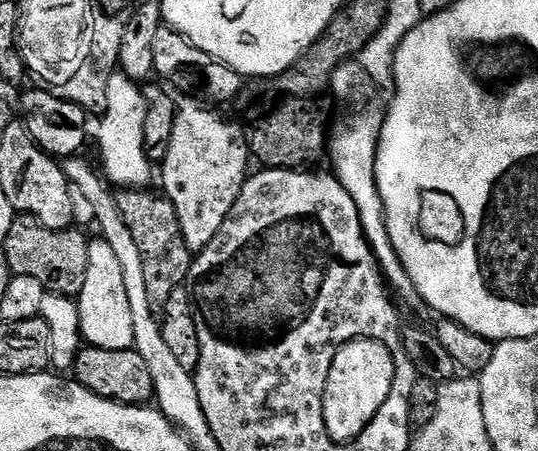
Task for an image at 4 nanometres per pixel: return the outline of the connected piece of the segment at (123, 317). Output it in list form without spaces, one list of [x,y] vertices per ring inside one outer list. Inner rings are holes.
[[[101,239],[91,240],[88,247],[88,276],[84,278],[84,291],[76,298],[81,340],[86,345],[112,351],[135,348],[134,309],[130,306],[130,289],[126,286],[126,277],[127,270],[120,267],[112,247],[108,247],[108,243]]]

